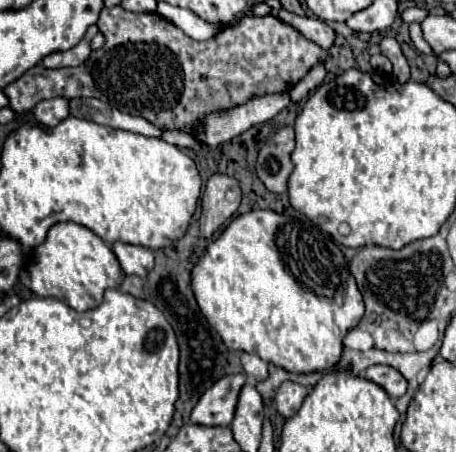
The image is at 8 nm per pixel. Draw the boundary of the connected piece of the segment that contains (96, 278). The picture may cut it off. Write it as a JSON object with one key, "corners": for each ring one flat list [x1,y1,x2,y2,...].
{"corners":[[56,223,46,241,32,251,32,267,28,269,26,287,40,297,62,299,76,311,88,311,102,303,102,295,106,289,118,289,124,273,120,263,98,235,94,235,88,227,78,223]]}

